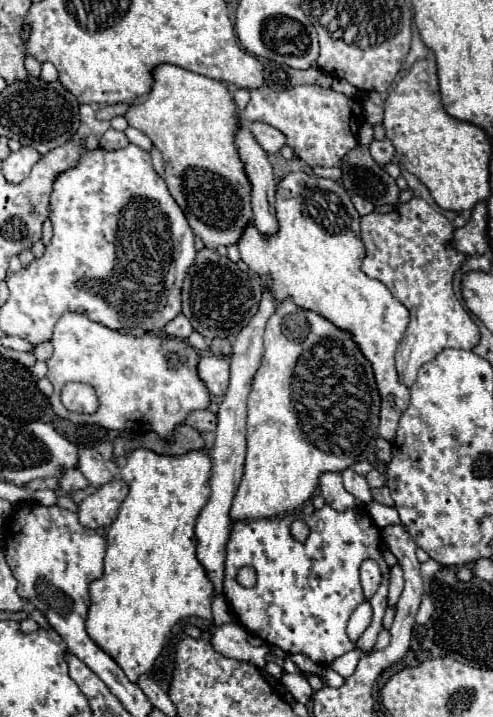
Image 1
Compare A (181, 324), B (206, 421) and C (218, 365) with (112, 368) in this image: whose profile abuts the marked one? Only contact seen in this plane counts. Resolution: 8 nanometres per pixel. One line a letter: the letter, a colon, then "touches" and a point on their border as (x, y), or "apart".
A: touches (173, 337)
B: touches (192, 411)
C: touches (201, 379)

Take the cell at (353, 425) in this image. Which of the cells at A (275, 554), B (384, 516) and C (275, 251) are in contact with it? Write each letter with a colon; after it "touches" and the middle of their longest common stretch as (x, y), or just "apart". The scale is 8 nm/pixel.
A: touches (266, 517)
B: apart
C: touches (353, 341)

